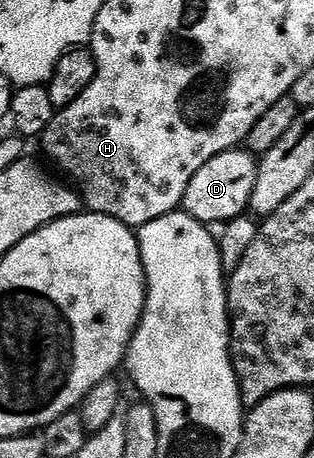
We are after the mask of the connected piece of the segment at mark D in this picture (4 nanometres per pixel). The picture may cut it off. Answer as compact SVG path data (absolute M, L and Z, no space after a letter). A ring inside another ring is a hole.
M242 148L230 149L209 159L209 163L205 163L205 167L201 167L201 171L197 171L193 179L189 179L189 187L185 187L182 212L208 227L244 216L251 208L251 196L257 183L258 170L256 158Z

